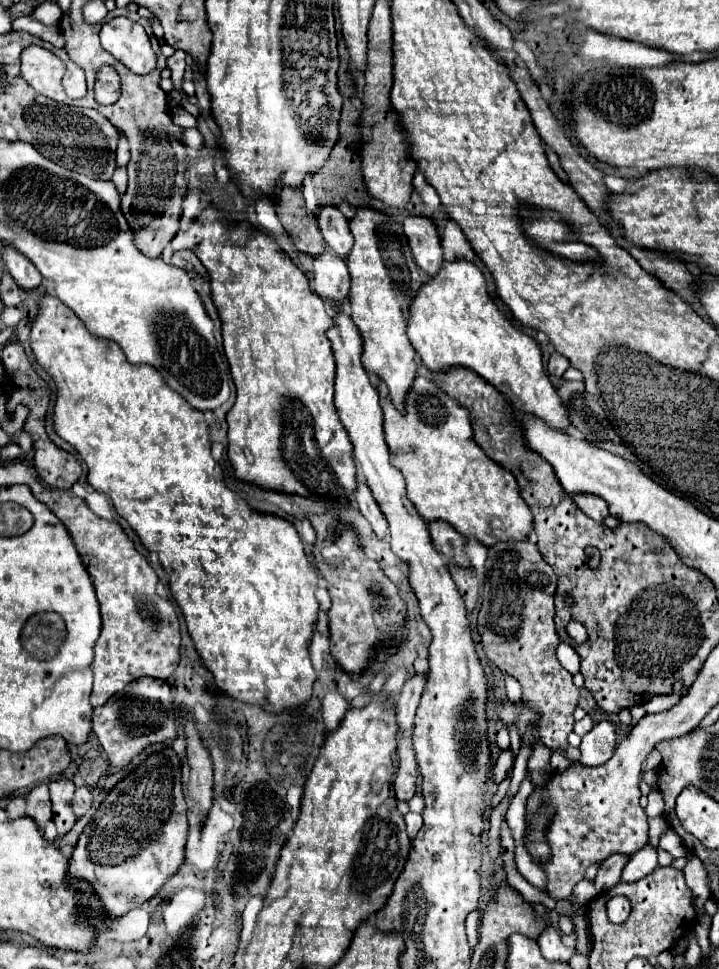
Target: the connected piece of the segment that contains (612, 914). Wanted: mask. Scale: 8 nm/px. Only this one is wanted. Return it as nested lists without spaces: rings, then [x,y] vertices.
[[[614,898],[616,904],[612,904],[612,900],[608,902],[608,918],[612,922],[624,922],[630,916],[630,904],[626,898]]]

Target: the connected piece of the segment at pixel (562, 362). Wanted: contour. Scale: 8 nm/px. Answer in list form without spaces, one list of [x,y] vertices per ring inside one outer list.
[[[554,352],[554,354],[550,356],[550,360],[548,360],[548,372],[550,372],[552,376],[556,376],[556,378],[560,378],[560,376],[566,372],[568,366],[570,366],[570,362],[568,362],[564,356],[560,356],[558,352]]]

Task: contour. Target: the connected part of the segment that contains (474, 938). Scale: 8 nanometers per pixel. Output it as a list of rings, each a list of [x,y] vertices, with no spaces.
[[[474,910],[466,918],[466,934],[468,934],[468,942],[472,948],[478,944],[478,938],[480,938],[478,928],[480,928],[480,910]]]

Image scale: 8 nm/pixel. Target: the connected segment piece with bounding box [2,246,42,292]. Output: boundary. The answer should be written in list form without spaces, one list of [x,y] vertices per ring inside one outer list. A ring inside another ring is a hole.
[[[6,248],[2,250],[2,256],[4,256],[4,264],[8,268],[8,272],[12,274],[12,278],[16,280],[16,284],[26,290],[26,292],[32,292],[40,286],[42,282],[42,276],[40,272],[36,272],[36,268],[32,268],[30,260],[26,260],[20,252],[16,252],[16,248]]]

